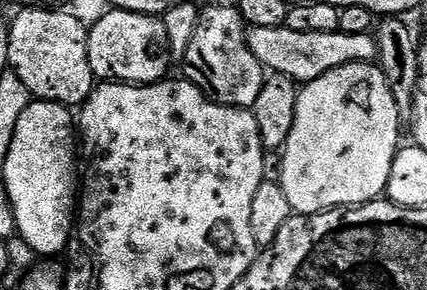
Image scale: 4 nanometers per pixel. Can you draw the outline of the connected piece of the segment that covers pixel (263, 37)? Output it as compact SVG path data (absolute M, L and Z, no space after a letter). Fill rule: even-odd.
M261 26L248 27L246 34L249 50L253 50L257 62L261 62L264 69L270 70L277 76L287 76L300 85L321 78L321 74L329 74L329 70L337 70L346 64L365 64L374 61L377 56L375 37L371 32L297 34L297 30L289 30L285 26L281 28Z

